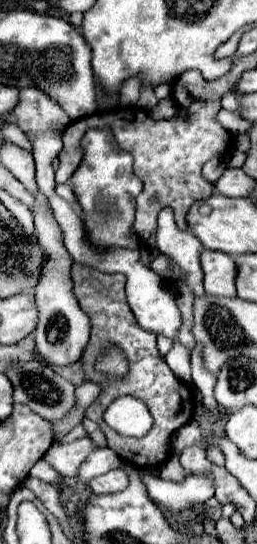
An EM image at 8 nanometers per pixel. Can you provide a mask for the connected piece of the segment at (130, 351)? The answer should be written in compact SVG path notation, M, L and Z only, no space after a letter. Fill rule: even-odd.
M73 263L71 279L73 279L73 293L79 301L79 307L91 319L91 337L89 337L89 343L79 361L83 365L85 381L95 381L101 387L101 395L87 409L85 417L99 423L99 427L106 437L107 447L113 449L125 463L131 463L131 465L153 465L155 463L155 467L161 467L171 453L170 443L173 433L193 419L193 391L189 387L185 387L181 383L181 379L177 379L173 375L173 371L169 371L169 365L159 355L155 335L139 327L131 307L127 305L127 299L125 299L125 275L121 275L121 273L109 275L109 273L101 273L97 269ZM113 343L125 351L125 355L131 363L129 375L119 383L115 383L115 379L107 379L103 373L95 371L95 367L93 367L99 351L105 351ZM121 395L133 395L151 409L154 425L149 434L154 434L154 439L148 439L147 435L142 438L120 435L103 421L105 409Z

